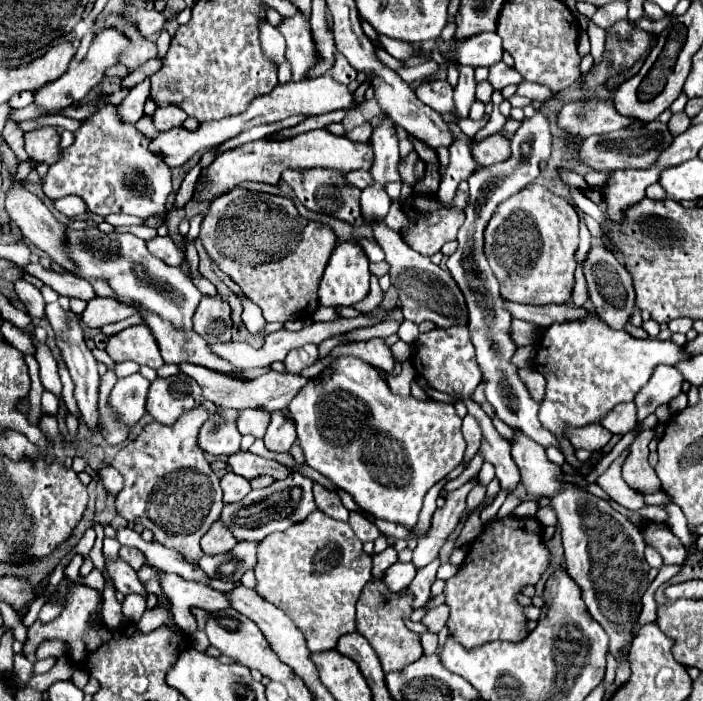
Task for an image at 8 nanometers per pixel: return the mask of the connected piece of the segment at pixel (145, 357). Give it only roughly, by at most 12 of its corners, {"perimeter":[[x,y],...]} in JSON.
{"perimeter":[[144,325],[112,335],[106,353],[152,369],[164,365]]}

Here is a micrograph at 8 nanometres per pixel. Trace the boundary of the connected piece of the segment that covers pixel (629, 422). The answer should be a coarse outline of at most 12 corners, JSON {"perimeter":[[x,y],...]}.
{"perimeter":[[634,403],[616,405],[602,421],[614,435],[636,425]]}

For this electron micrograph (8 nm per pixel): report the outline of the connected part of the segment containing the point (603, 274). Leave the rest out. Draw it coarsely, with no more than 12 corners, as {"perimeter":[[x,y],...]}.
{"perimeter":[[592,245],[582,271],[598,317],[624,329],[632,277],[612,251]]}

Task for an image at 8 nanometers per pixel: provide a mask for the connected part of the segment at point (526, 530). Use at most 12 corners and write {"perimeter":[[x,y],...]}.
{"perimeter":[[536,517],[486,523],[446,579],[464,649],[522,641],[516,595],[550,551]]}

